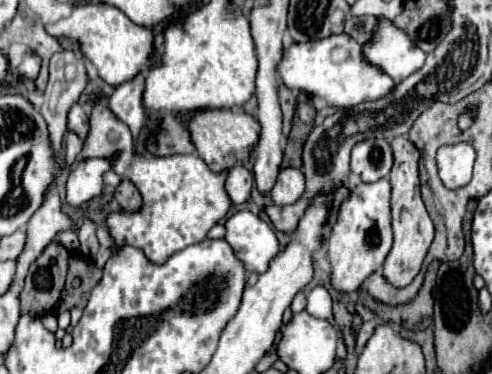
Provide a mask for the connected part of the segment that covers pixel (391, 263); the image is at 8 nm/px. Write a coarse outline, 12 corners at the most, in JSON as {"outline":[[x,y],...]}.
{"outline":[[391,140],[393,248],[383,276],[405,288],[433,242],[419,150]]}

